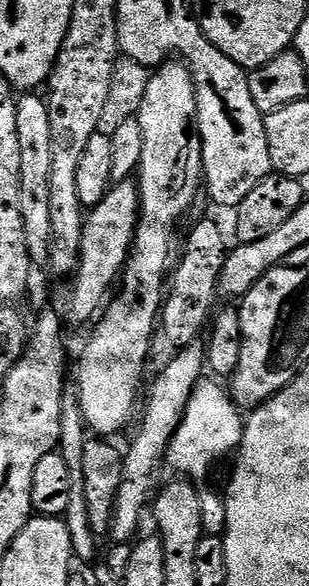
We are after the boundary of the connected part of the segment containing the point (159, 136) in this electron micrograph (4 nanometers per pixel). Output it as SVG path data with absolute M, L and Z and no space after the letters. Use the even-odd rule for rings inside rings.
M168 60L152 73L149 88L145 88L145 100L141 100L137 117L144 136L144 148L141 151L137 171L140 212L135 245L131 247L131 256L121 275L123 291L120 292L119 299L111 307L108 305L94 323L95 331L92 332L91 339L84 344L83 355L79 358L77 389L81 400L81 412L87 422L88 431L99 436L115 436L111 434L117 433L130 420L131 413L135 410L135 401L141 398L139 385L143 382L143 369L146 368L147 357L151 354L151 337L157 334L157 323L161 318L161 307L165 297L165 275L173 262L171 237L174 236L179 221L186 216L187 209L194 204L195 197L201 194L203 182L203 145L199 139L199 128L195 124L197 96L191 71L182 61Z

